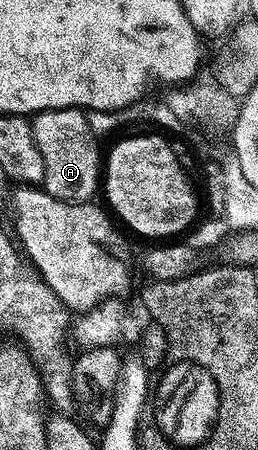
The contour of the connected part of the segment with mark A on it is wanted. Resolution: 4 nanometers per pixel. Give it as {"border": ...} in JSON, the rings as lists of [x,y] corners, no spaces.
{"border":[[[67,107],[66,109],[40,109],[31,116],[34,141],[38,145],[38,153],[42,153],[42,165],[44,166],[43,190],[55,199],[64,199],[67,203],[83,203],[91,200],[92,195],[97,194],[102,183],[102,147],[98,144],[98,137],[91,131],[87,124],[85,112],[79,107]]]}

